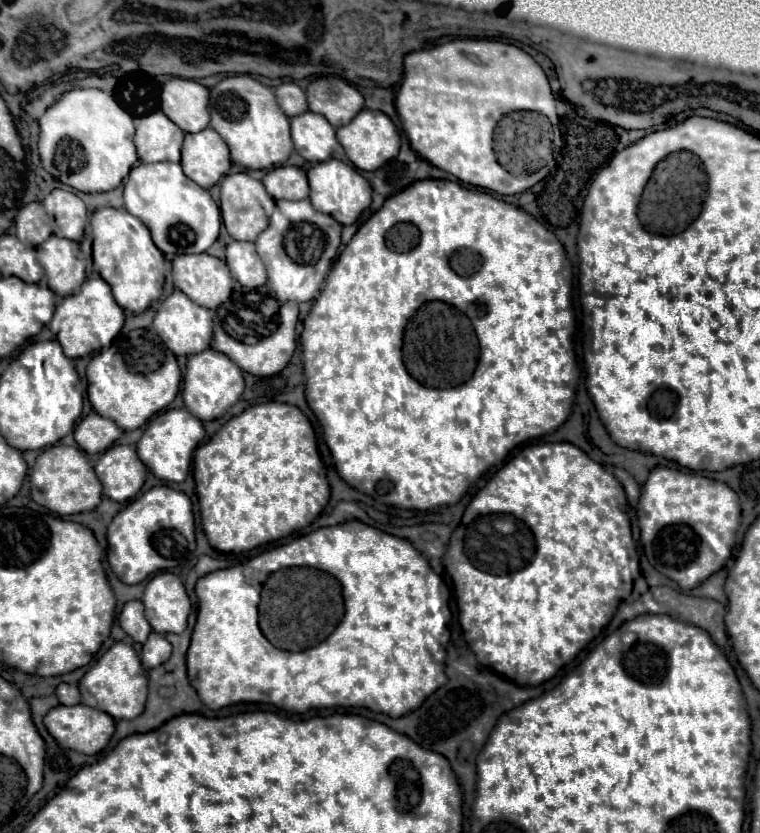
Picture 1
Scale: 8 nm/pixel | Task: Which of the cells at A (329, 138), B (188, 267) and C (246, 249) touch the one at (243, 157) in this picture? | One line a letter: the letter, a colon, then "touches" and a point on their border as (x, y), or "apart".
A: touches (290, 136)
B: apart
C: apart

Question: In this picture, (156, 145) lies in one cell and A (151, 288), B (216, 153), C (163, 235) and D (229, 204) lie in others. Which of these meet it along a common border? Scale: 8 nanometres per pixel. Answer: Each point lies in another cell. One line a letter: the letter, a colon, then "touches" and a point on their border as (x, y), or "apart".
A: apart
B: touches (181, 147)
C: touches (159, 161)
D: apart

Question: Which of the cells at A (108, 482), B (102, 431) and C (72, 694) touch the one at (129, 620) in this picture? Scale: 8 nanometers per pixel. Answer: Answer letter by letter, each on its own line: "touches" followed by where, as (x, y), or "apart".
A: apart
B: apart
C: apart

